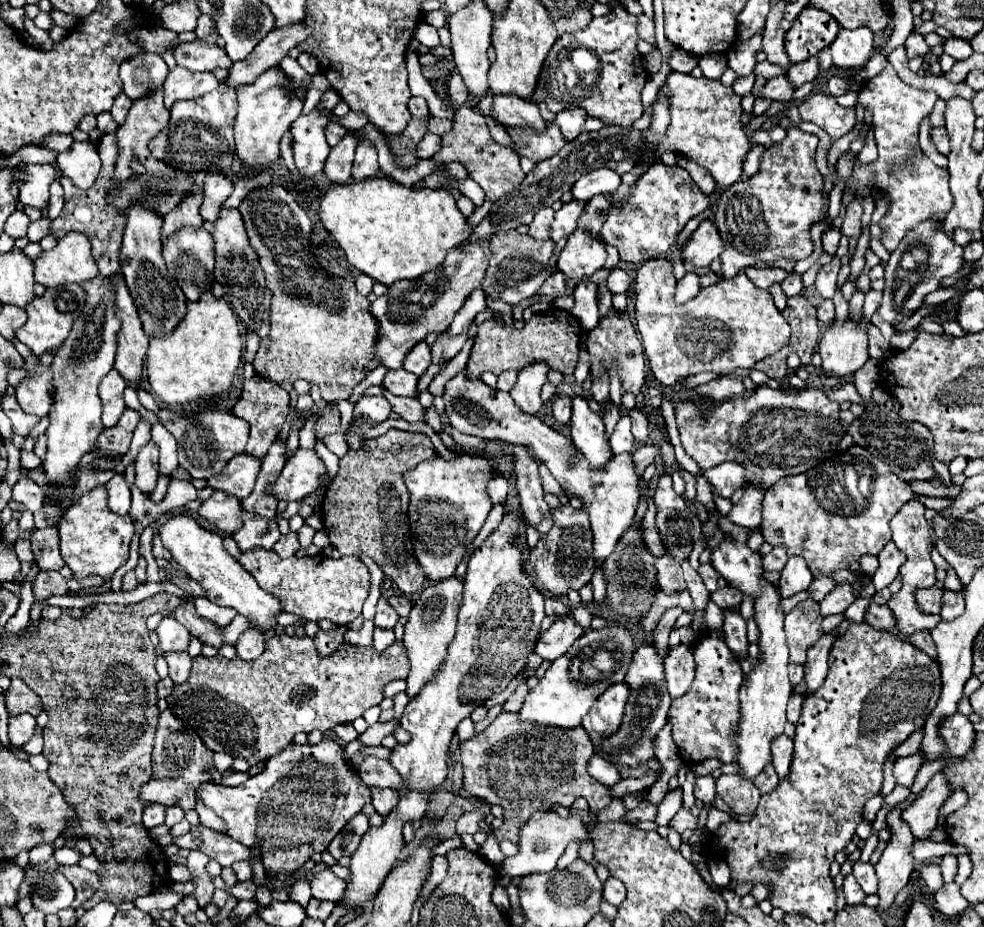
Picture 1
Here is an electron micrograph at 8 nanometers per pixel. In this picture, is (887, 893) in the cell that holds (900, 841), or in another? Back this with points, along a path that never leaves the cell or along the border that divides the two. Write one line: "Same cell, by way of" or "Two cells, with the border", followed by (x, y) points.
Same cell, by way of (889, 867)

